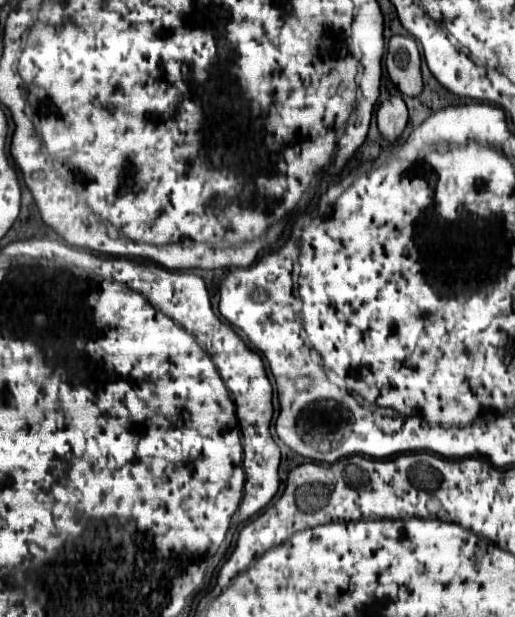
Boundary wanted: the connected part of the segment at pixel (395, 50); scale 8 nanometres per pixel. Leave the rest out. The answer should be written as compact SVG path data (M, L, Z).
M391 37L385 53L385 67L403 95L415 97L421 93L421 53L411 37Z

